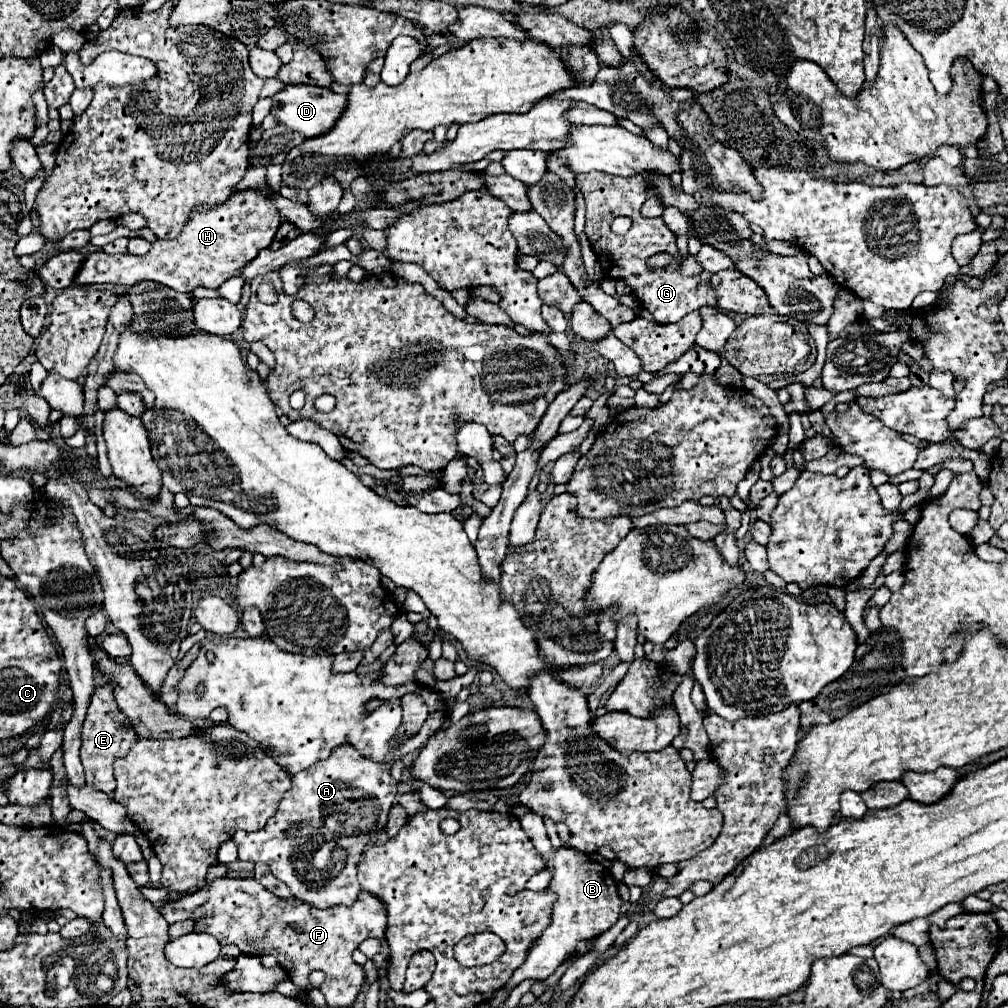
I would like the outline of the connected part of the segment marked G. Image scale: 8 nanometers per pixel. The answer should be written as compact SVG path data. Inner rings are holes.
M589 172L577 176L577 184L583 190L585 204L587 204L587 224L585 224L585 234L591 242L591 248L599 256L601 266L609 266L609 278L615 280L625 280L633 294L637 294L637 300L645 310L649 310L657 322L669 324L681 320L687 312L699 310L703 306L713 306L717 308L717 298L711 282L701 282L699 276L683 276L679 272L679 266L683 262L683 256L677 250L675 244L675 234L667 228L663 218L643 218L639 214L645 198L647 198L647 186L643 176L633 176L633 178L621 178L621 176L611 176L603 172ZM617 216L629 216L633 220L631 230L625 236L617 236L611 232L611 222ZM659 252L671 254L673 262L665 268L651 268L647 264L649 256L655 256Z

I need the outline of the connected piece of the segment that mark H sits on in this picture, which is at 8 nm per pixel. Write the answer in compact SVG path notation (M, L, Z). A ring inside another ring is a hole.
M273 188L267 190L241 190L227 198L225 204L217 206L199 206L191 212L183 232L175 240L155 240L151 244L151 250L145 256L133 256L133 254L105 254L105 252L93 252L87 256L85 264L81 266L81 272L77 272L75 284L119 284L119 286L135 286L143 280L159 282L163 286L169 286L177 292L193 292L199 286L217 290L225 280L239 276L241 270L259 254L259 250L269 248L277 228L281 226L281 216L275 204L269 202L269 196L275 196L277 192Z

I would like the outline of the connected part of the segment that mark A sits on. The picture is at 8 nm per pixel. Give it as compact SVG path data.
M331 754L327 760L321 760L293 776L291 790L285 792L279 802L277 812L269 818L267 826L259 832L235 832L233 840L239 848L239 860L265 862L269 864L275 878L285 882L291 894L299 900L305 900L317 908L327 908L335 904L353 904L361 890L357 882L357 864L365 846L383 832L387 824L389 810L395 804L397 782L391 776L391 764L377 764L365 760L363 756L339 758Z

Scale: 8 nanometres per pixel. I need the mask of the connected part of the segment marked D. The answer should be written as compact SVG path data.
M287 86L283 92L273 96L273 102L275 106L271 108L271 114L277 116L279 124L293 128L307 138L317 138L329 132L335 126L337 118L343 114L347 106L347 88L343 92L335 92L331 88L319 86Z

